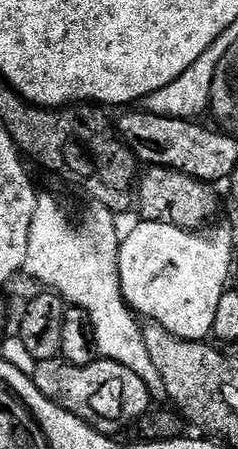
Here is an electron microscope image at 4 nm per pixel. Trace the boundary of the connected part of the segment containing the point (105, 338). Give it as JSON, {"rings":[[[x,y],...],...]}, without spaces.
{"rings":[[[40,195],[37,199],[37,217],[35,219],[35,258],[37,254],[37,280],[41,284],[45,284],[48,289],[51,289],[54,293],[59,294],[70,307],[77,307],[81,310],[85,310],[86,316],[88,316],[91,324],[91,337],[93,339],[93,345],[96,347],[96,353],[101,358],[109,358],[112,362],[118,362],[123,364],[123,368],[131,368],[131,372],[135,372],[135,376],[139,376],[139,380],[143,380],[143,384],[147,384],[150,395],[154,399],[159,400],[165,398],[165,389],[163,388],[163,379],[159,377],[158,370],[155,369],[155,363],[152,362],[151,356],[147,356],[147,344],[143,344],[143,326],[139,321],[138,315],[134,314],[128,306],[125,305],[125,297],[121,291],[121,277],[118,275],[118,252],[120,250],[121,234],[117,232],[114,222],[117,222],[116,217],[110,213],[109,210],[100,209],[97,213],[98,216],[93,216],[86,220],[81,227],[73,227],[64,208],[56,202],[51,196]]]}

